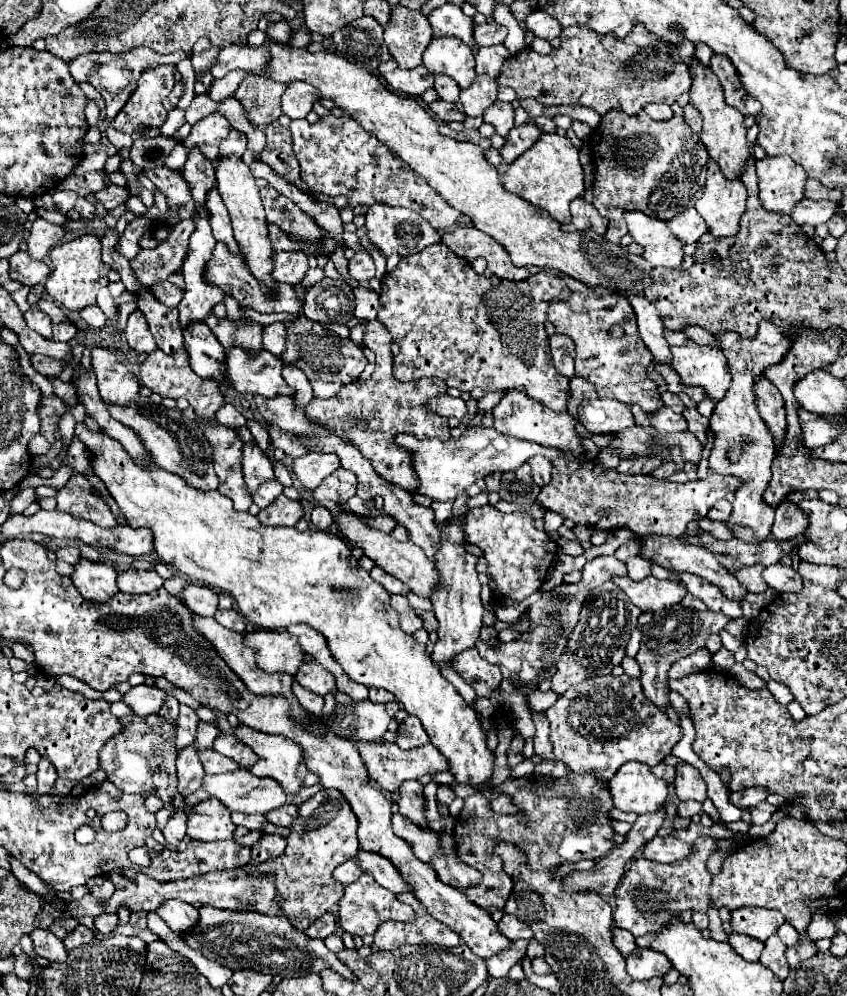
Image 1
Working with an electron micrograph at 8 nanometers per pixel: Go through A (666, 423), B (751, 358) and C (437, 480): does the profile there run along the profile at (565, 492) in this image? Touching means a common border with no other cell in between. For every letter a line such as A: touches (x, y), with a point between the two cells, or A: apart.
A: apart
B: touches (732, 475)
C: touches (563, 458)

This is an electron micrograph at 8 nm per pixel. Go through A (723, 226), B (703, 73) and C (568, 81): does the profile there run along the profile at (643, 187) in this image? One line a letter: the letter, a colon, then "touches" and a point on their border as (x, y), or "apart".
A: touches (705, 182)
B: touches (703, 145)
C: touches (622, 111)

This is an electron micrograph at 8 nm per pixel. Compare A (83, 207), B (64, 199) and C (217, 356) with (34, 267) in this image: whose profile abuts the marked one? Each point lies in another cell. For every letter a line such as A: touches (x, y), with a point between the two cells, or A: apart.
A: apart
B: apart
C: apart

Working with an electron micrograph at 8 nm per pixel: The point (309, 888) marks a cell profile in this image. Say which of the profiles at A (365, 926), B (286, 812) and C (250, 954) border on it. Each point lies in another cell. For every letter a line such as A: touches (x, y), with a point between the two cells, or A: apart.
A: touches (342, 894)
B: touches (297, 816)
C: touches (294, 925)

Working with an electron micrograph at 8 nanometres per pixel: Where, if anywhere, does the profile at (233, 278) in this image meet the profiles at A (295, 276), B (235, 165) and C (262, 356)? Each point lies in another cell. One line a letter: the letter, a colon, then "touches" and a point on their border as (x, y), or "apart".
A: touches (286, 283)
B: touches (255, 277)
C: apart

